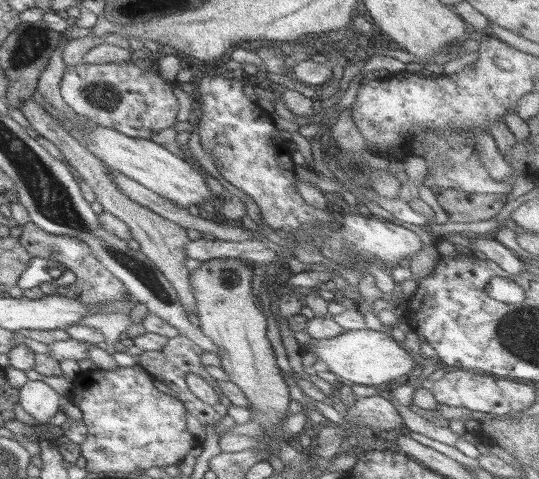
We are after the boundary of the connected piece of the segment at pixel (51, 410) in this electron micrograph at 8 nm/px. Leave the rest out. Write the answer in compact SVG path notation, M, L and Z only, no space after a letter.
M27 380L18 393L20 408L29 414L39 424L48 423L48 420L61 410L62 398L44 381Z

